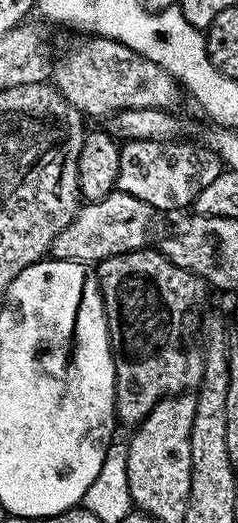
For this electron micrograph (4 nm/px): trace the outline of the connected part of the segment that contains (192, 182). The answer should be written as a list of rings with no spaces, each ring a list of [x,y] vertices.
[[[163,139],[127,140],[120,148],[117,188],[138,197],[138,201],[146,201],[146,205],[150,205],[160,213],[176,211],[179,207],[191,208],[196,202],[198,193],[202,193],[202,189],[206,189],[206,185],[210,185],[210,181],[214,181],[214,177],[220,175],[222,164],[220,156],[211,147],[207,145],[191,147],[188,143],[180,142],[165,141]]]

